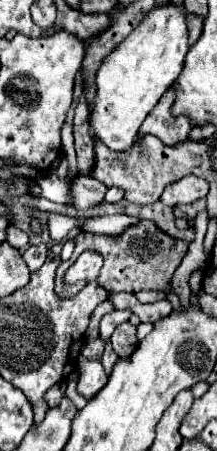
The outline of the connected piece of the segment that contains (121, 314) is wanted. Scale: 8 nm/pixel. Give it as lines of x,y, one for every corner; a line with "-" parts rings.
112,311
112,313
108,313
108,315
102,317
102,321
100,321
100,339
104,341
104,345
110,343
110,335
112,335
112,331
114,331
114,327
116,327
118,323
128,321
130,315
132,315
130,311

